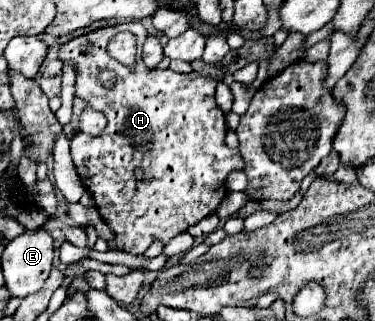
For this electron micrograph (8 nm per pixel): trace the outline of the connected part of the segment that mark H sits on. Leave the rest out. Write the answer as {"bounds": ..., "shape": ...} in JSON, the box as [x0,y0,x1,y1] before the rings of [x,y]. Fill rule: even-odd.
{"bounds":[59,22,245,254],"shape":[[[127,22],[83,34],[59,48],[59,58],[77,68],[75,94],[81,96],[87,102],[87,106],[103,112],[107,118],[107,126],[99,136],[75,134],[71,138],[71,156],[77,174],[87,192],[91,194],[101,218],[113,232],[113,238],[107,242],[109,248],[123,250],[129,254],[143,254],[155,240],[167,244],[171,238],[185,232],[189,226],[213,214],[225,198],[225,194],[229,192],[225,186],[229,172],[245,170],[241,152],[231,150],[225,144],[227,122],[225,114],[217,108],[215,102],[217,80],[211,76],[201,76],[199,72],[177,74],[173,70],[147,68],[141,60],[141,48],[145,38],[147,28],[141,22]],[[121,30],[129,30],[137,36],[135,70],[129,70],[127,66],[123,66],[107,54],[107,42]],[[101,70],[113,70],[117,74],[117,84],[113,88],[103,88],[99,84],[97,74]],[[135,170],[141,170],[143,176],[137,178]]]}

